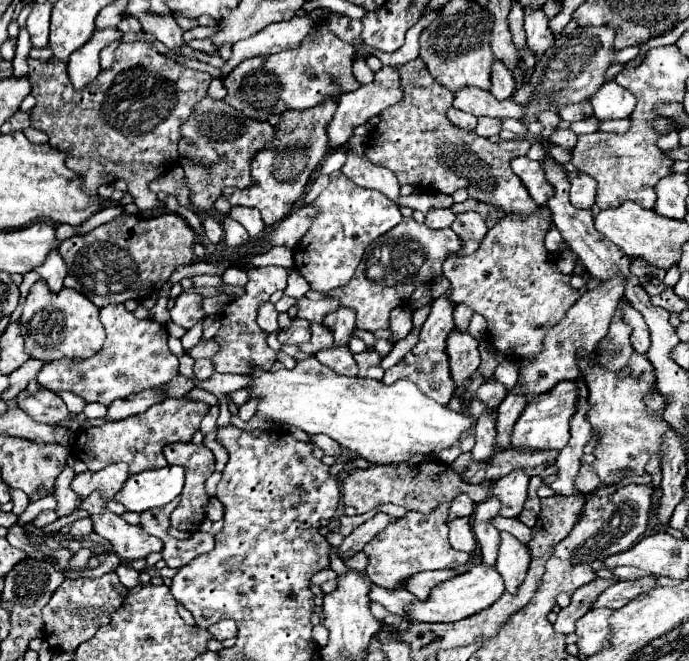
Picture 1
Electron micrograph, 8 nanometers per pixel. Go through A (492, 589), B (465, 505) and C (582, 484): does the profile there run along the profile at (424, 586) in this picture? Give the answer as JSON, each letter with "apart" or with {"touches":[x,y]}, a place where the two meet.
{"A":{"touches":[434,587]},"B":"apart","C":"apart"}

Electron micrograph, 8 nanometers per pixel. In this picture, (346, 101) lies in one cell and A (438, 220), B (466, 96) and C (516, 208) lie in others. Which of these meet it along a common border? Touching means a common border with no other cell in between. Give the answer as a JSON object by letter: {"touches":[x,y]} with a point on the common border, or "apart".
{"A":"apart","B":"apart","C":{"touches":[400,90]}}

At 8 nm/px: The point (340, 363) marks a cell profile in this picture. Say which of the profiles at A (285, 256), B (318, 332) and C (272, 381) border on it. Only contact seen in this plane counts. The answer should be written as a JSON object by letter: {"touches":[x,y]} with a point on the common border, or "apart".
{"A":"apart","B":{"touches":[322,348]},"C":{"touches":[332,369]}}

